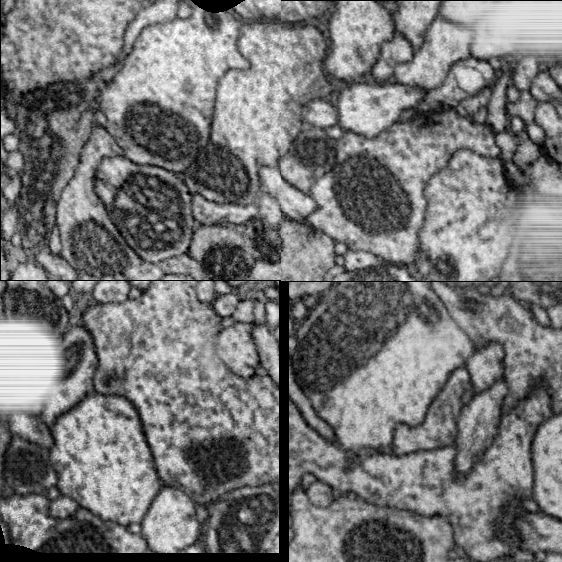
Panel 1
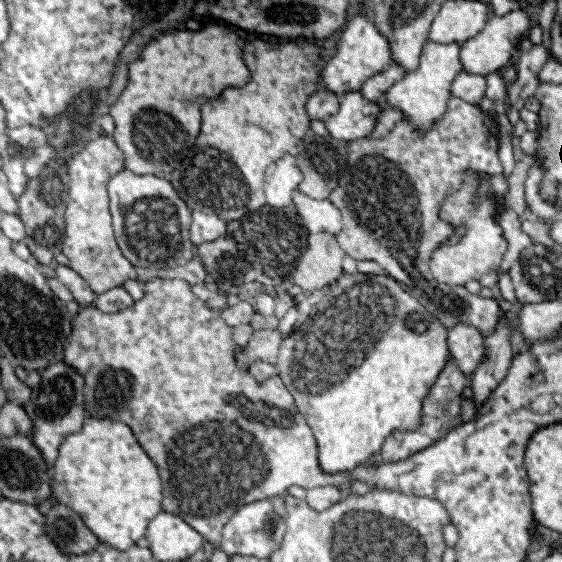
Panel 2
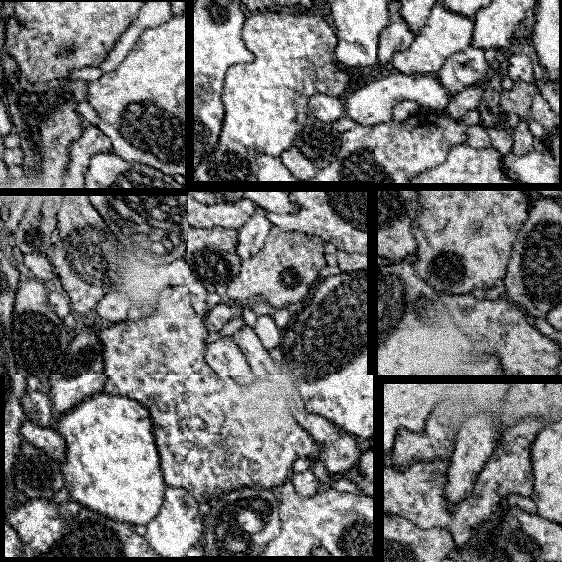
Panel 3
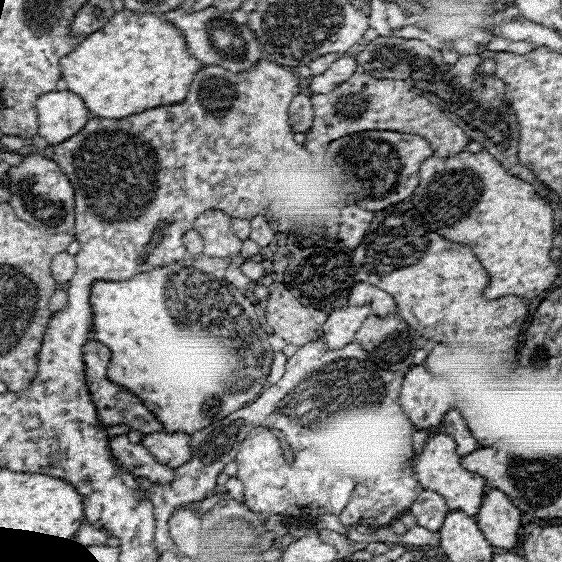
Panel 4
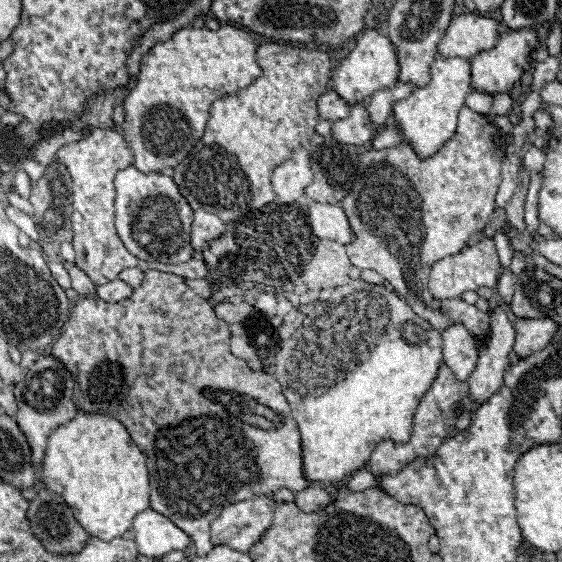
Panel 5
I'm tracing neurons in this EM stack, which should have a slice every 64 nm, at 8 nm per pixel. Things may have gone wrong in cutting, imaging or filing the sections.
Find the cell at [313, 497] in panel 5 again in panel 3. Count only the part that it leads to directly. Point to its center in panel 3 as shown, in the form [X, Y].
[307, 484]

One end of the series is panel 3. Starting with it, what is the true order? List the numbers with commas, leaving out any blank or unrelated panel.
3, 1, 4, 2, 5

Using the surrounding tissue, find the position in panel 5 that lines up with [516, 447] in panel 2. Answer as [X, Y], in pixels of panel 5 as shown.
[506, 460]

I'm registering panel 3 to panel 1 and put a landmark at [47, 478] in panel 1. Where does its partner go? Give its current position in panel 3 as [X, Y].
[53, 482]

